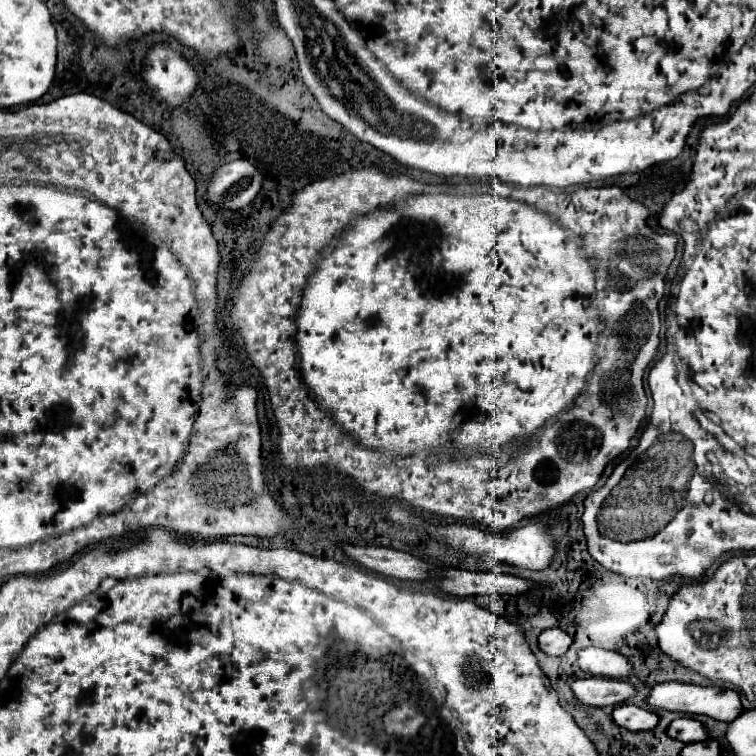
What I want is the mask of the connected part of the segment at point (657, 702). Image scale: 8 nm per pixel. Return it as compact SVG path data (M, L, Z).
M663 682L655 684L647 702L653 708L663 708L671 712L683 712L683 714L705 714L709 718L721 720L721 722L731 722L737 718L737 714L743 712L739 694L731 688L721 688L721 686L699 686L693 682Z

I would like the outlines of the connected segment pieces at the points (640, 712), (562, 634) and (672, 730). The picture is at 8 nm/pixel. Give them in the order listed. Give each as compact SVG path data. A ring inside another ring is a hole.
M621 704L613 710L613 722L631 730L631 732L641 732L641 730L651 730L659 724L659 716L651 710L633 706L633 704Z
M549 628L539 636L539 648L547 656L563 656L573 644L573 638L561 628Z
M679 718L673 720L669 726L669 736L675 740L681 740L685 744L693 744L693 742L703 742L709 738L709 730L703 722L695 720L695 718Z

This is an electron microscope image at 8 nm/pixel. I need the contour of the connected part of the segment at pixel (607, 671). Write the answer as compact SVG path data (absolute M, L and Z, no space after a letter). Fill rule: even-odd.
M585 648L579 652L579 666L581 670L593 676L609 676L609 678L629 678L635 674L633 664L627 656L615 650L603 648Z

